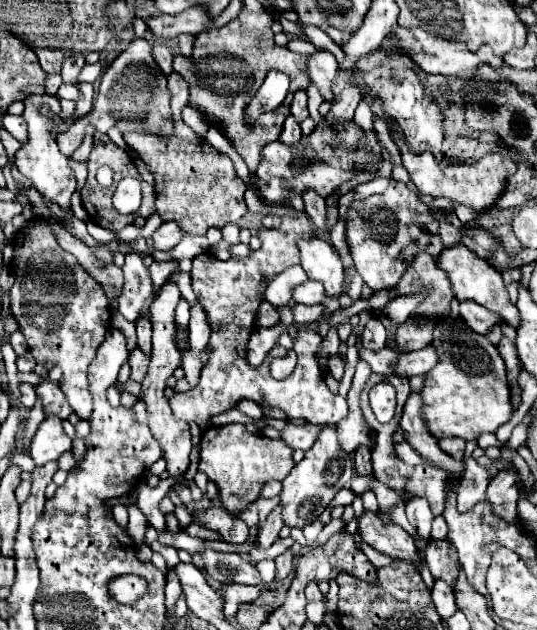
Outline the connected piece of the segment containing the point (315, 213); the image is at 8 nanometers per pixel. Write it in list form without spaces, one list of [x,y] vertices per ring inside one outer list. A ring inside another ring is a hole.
[[[305,190],[303,194],[303,202],[305,202],[305,212],[309,214],[313,226],[317,230],[325,228],[325,198],[319,194],[313,194],[313,190]]]

